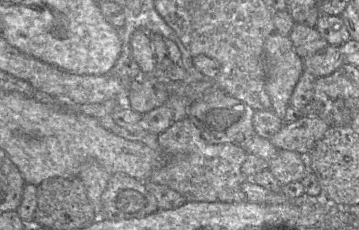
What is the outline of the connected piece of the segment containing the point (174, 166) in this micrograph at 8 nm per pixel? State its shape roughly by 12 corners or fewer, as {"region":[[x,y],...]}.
{"region":[[189,118],[155,136],[148,181],[187,202],[238,203],[247,152]]}

